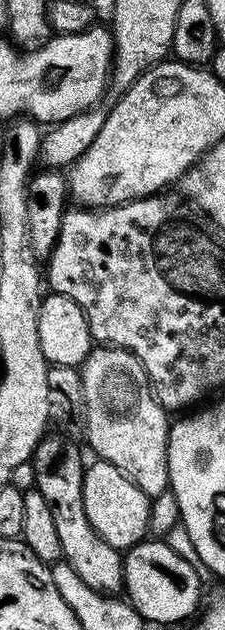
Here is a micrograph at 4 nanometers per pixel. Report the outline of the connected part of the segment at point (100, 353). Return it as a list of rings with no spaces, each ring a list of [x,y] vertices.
[[[98,345],[83,360],[80,372],[86,417],[84,439],[90,442],[93,454],[116,465],[150,498],[166,491],[170,480],[168,463],[142,463],[148,459],[146,451],[152,445],[170,444],[171,424],[166,408],[154,397],[142,362],[125,347]]]

